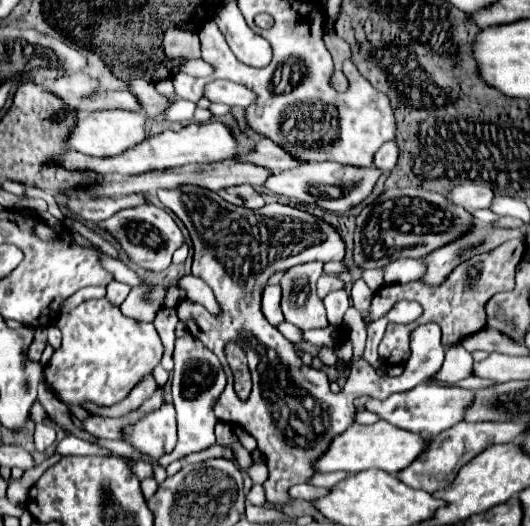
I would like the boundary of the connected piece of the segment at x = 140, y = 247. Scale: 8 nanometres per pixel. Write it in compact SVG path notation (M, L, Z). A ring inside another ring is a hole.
M153 204L119 210L111 218L99 222L99 228L103 228L105 232L109 232L113 236L113 240L121 246L121 250L129 258L129 262L133 262L135 266L139 266L143 270L153 270L153 272L165 270L171 264L171 256L173 256L175 248L179 248L183 244L183 234L179 230L179 226L175 224L175 220L163 208L157 208Z

